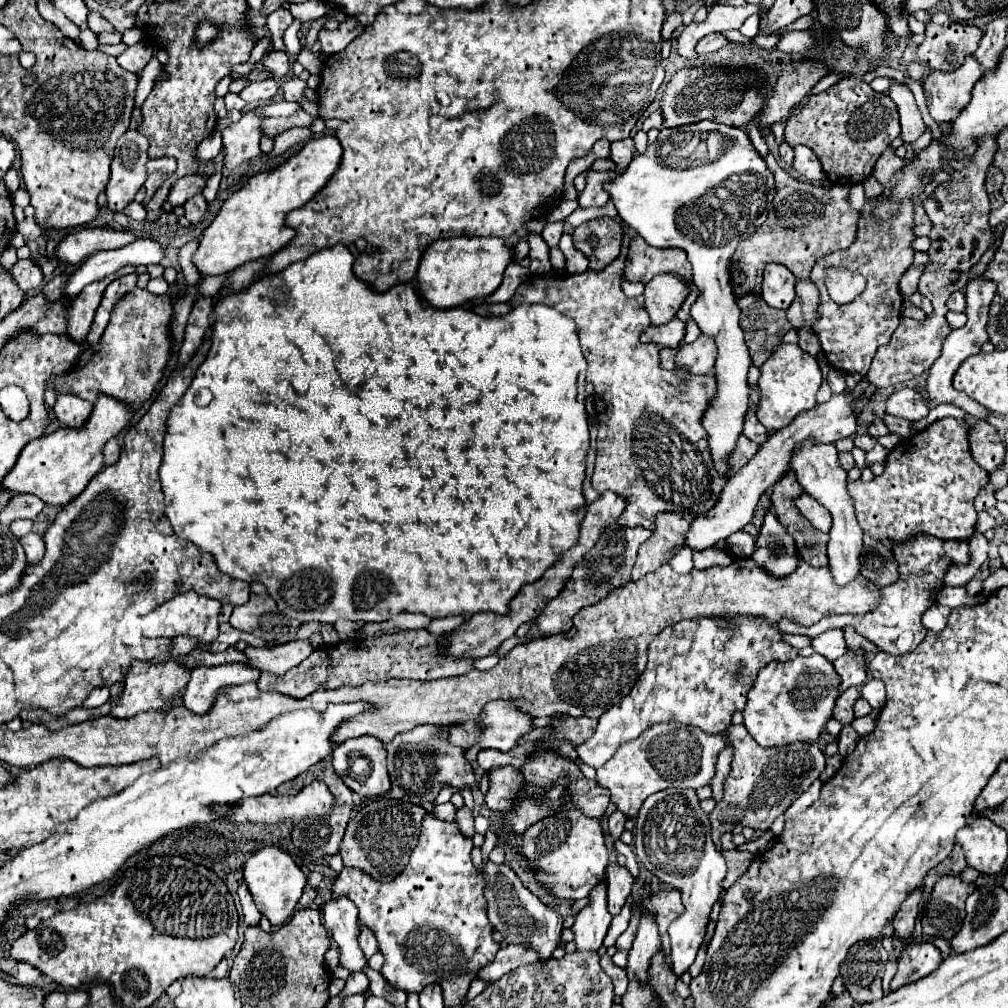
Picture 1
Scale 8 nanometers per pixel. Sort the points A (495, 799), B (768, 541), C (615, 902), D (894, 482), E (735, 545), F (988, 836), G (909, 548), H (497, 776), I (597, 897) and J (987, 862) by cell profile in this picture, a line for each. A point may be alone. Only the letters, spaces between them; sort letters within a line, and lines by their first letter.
A H
B
C
D
E
F J
G
I

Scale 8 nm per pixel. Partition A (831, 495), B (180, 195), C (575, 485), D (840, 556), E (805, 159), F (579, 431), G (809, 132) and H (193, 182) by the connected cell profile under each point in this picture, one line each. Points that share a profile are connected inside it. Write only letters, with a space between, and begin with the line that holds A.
A D
B H
C F
E
G

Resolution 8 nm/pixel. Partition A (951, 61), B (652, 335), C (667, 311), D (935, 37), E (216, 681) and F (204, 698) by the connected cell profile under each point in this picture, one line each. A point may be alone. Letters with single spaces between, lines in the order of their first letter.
A D
B
C
E F

